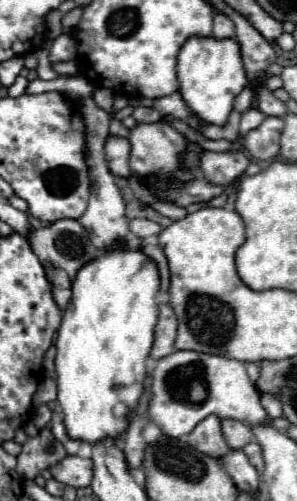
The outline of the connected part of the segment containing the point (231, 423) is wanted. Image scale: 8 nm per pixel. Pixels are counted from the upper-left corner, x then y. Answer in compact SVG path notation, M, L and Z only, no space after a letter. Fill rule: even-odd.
M225 419L225 421L221 421L221 427L223 427L223 437L231 449L243 449L247 443L253 441L251 427L241 421Z

